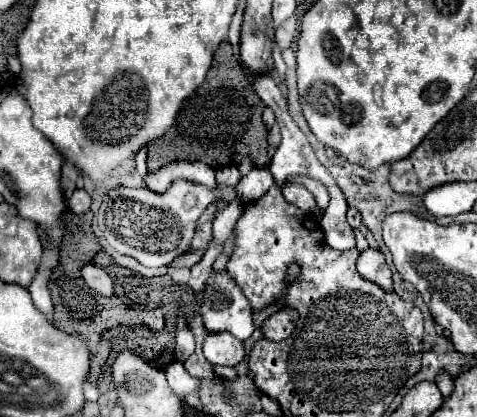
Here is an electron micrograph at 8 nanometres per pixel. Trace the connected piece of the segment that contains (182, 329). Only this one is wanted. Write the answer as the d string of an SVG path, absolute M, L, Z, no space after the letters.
M179 315L179 323L177 323L177 341L175 341L175 359L177 361L185 361L187 357L191 357L191 353L195 351L195 341L193 335L183 319L183 315Z

